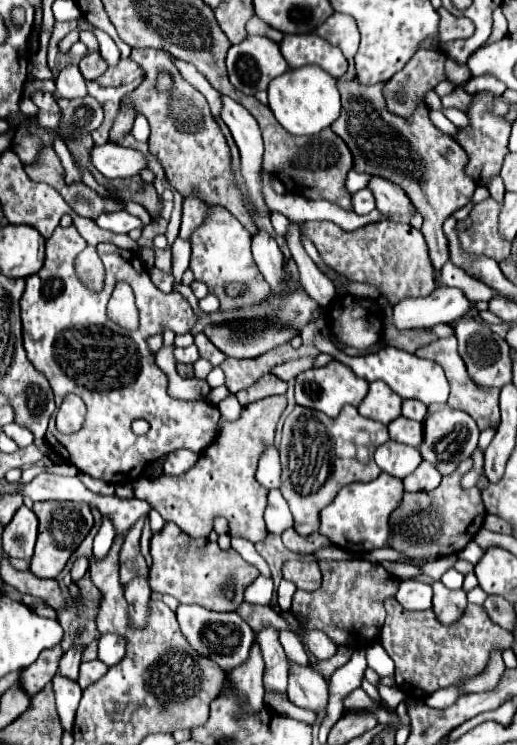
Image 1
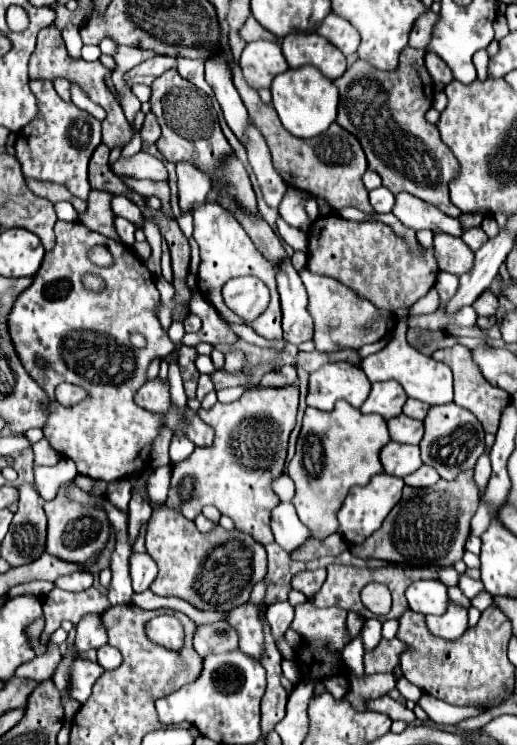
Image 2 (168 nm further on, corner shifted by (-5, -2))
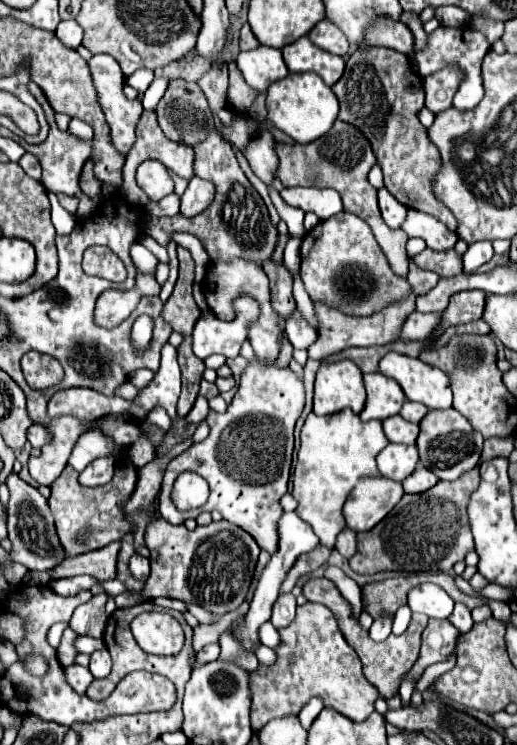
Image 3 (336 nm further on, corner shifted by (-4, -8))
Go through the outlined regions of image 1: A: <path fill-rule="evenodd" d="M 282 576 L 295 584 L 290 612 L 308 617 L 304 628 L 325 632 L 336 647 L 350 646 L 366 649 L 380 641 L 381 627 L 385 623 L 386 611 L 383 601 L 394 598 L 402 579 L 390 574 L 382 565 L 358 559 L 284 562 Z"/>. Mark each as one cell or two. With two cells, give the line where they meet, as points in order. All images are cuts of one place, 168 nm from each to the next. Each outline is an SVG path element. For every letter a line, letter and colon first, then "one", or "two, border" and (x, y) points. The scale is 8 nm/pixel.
A: two, border (318, 561), (317, 564), (321, 575), (320, 584), (315, 590), (311, 591), (296, 589)

